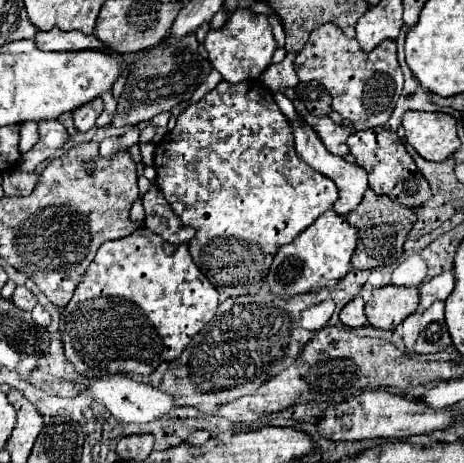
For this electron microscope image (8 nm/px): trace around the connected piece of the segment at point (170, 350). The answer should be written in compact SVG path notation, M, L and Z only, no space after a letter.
M138 227L128 237L102 243L82 281L76 285L70 303L62 309L60 333L64 355L76 373L88 379L118 373L150 375L162 361L172 361L184 351L190 339L216 315L218 303L216 287L194 265L186 243L172 245L148 227Z

